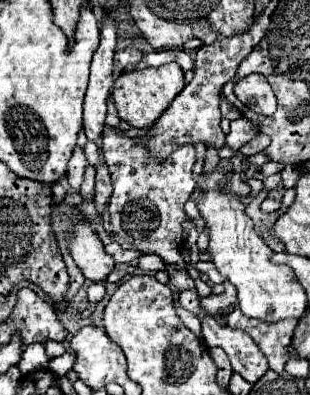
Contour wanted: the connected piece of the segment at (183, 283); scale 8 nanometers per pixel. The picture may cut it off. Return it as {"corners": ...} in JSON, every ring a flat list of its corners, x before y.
{"corners":[[165,265,165,271,167,271,167,275,171,277,171,285,173,285,173,287,177,287,179,291,195,287,195,283,193,283,193,279,189,277,187,269,181,269,181,267,171,267,171,265]]}

